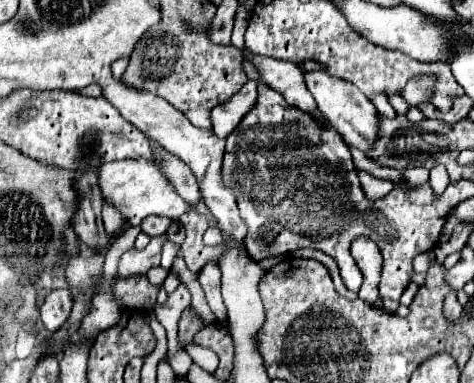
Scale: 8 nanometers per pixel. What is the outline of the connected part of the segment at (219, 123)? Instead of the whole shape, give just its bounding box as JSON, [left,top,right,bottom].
[213,79,257,139]

